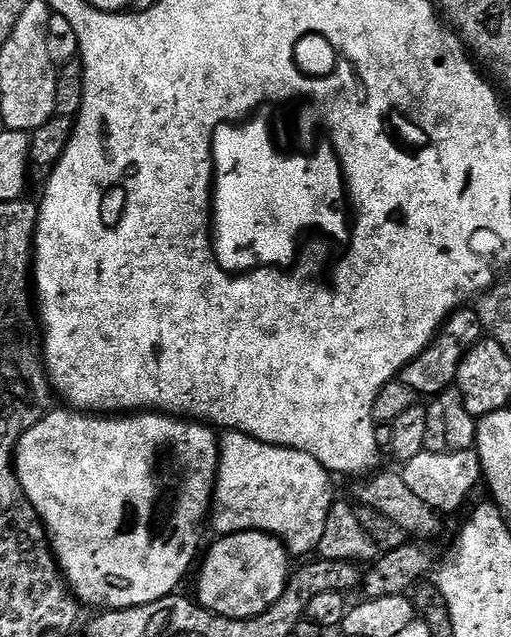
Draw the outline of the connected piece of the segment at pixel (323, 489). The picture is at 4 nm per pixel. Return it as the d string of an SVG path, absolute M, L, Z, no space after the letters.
M239 431L225 432L219 442L218 479L212 500L210 526L220 537L244 531L264 532L281 539L291 556L311 556L324 537L324 525L336 502L332 481L331 472L324 469L310 453L268 445Z

